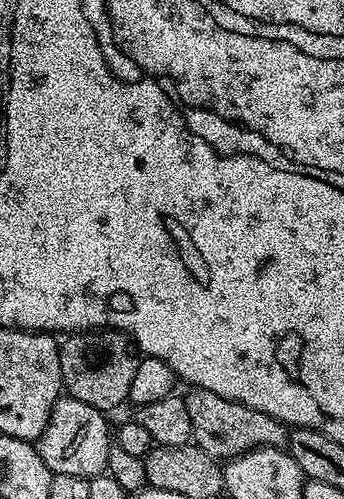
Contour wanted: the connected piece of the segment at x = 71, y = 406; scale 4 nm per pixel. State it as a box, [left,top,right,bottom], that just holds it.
[38,394,110,478]

